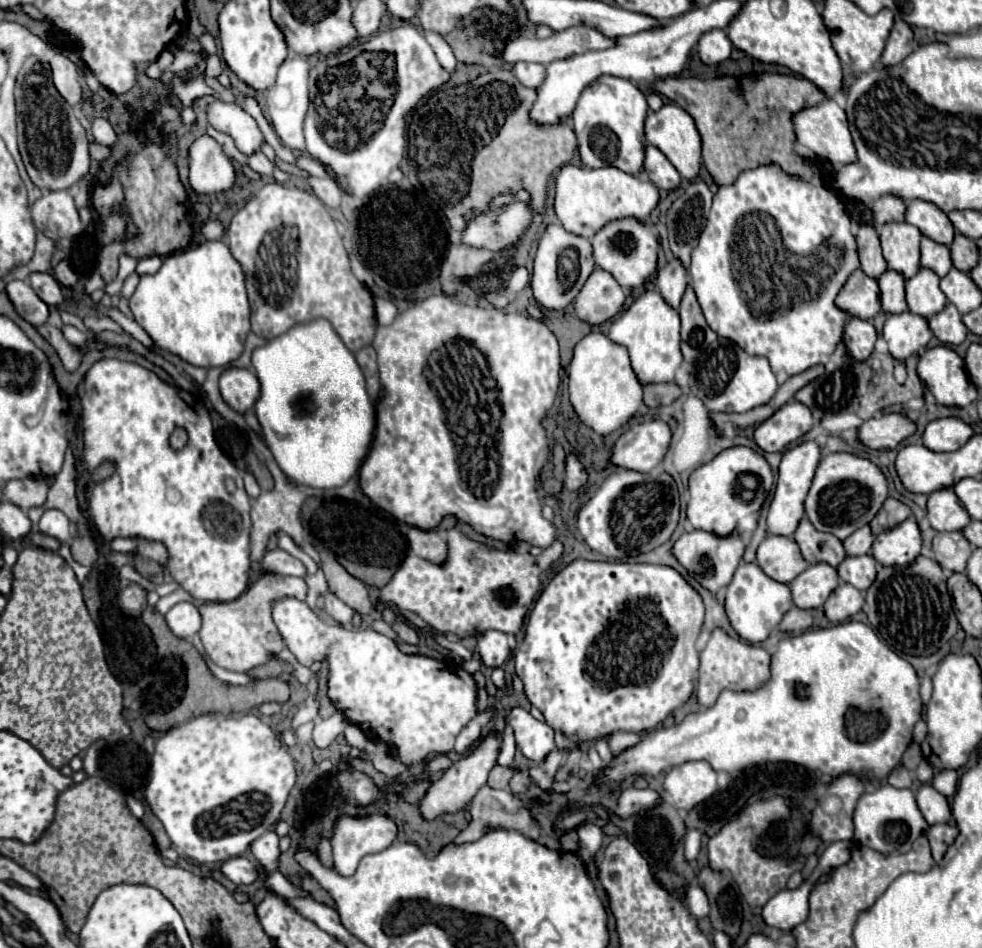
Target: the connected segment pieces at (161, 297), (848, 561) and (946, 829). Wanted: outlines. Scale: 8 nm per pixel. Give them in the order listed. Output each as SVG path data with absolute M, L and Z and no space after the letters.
M203 241L195 247L167 255L157 273L141 277L135 293L129 299L129 307L135 315L135 321L151 335L159 349L175 353L199 367L221 367L237 359L243 351L245 337L251 331L251 311L245 291L243 267L237 259L233 259L233 253L225 241Z
M871 555L859 557L845 557L843 563L837 567L839 579L853 585L859 591L867 591L877 577L877 561Z
M931 825L925 835L929 839L929 845L931 845L931 853L933 853L935 863L939 863L943 859L945 849L957 837L957 827L951 827L951 825Z

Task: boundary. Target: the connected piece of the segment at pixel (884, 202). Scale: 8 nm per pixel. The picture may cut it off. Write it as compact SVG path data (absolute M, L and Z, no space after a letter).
M883 195L875 201L875 221L877 223L891 223L891 221L903 221L905 219L905 199L897 199L897 195Z

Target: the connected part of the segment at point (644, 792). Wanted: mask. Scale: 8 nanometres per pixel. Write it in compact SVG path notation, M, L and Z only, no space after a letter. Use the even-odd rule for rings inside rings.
M627 787L621 791L619 801L617 801L617 809L615 813L619 817L629 817L635 815L641 809L651 809L661 801L661 795L655 793L653 789L635 789L635 787Z

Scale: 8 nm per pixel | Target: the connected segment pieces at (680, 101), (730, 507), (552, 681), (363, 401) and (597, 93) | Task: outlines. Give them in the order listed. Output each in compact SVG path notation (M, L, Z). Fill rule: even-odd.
M759 75L759 77L745 77L743 79L743 89L737 89L737 81L727 77L727 79L709 79L709 81L699 81L699 79L665 79L665 81L657 81L655 89L665 95L667 99L675 101L681 109L685 109L695 125L697 131L701 133L701 141L703 141L703 163L709 169L709 173L713 175L717 185L727 185L733 183L737 179L737 175L745 169L755 169L759 165L765 163L777 163L783 171L799 175L805 181L813 181L815 177L821 177L819 169L807 161L803 155L799 155L795 151L795 143L797 143L797 135L793 131L793 115L797 111L803 111L805 107L817 107L817 103L825 101L825 93L809 83L807 79L795 79L789 75Z
M745 445L729 447L721 451L713 461L701 465L691 473L689 477L691 499L687 503L687 519L695 529L711 531L715 535L729 535L733 531L741 535L751 535L757 527L759 511L771 491L771 485L773 471L761 453ZM749 479L755 479L757 487L745 487L749 485Z
M575 559L549 581L535 601L525 639L515 651L515 673L525 685L527 701L545 715L547 725L563 731L571 741L595 741L619 729L649 731L693 695L693 677L699 671L695 643L703 619L701 595L673 567ZM605 637L609 663L603 663Z
M327 319L297 323L287 333L255 349L253 367L261 383L261 395L255 403L255 413L263 427L265 441L283 473L297 483L319 489L341 487L355 477L373 439L375 407L367 395L365 377L355 361L355 355L345 347L331 323ZM275 433L285 433L287 439L277 439Z
M601 75L581 93L573 111L575 135L579 141L579 157L589 169L617 167L625 173L637 175L645 159L643 121L647 115L645 95L629 81L613 75Z

